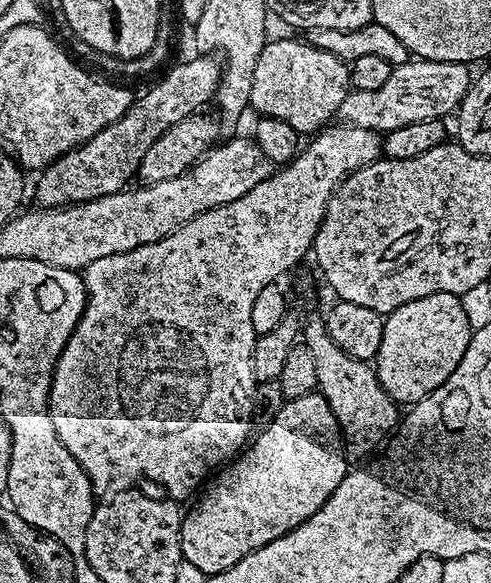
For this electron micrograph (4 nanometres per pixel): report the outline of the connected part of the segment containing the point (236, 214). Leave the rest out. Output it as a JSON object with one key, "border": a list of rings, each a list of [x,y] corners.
{"border":[[[337,121],[327,128],[321,136],[315,137],[309,143],[312,144],[309,148],[307,145],[301,151],[295,168],[283,178],[269,179],[259,188],[250,190],[250,194],[230,202],[230,206],[222,206],[222,210],[214,210],[214,214],[206,214],[206,218],[198,218],[194,222],[190,222],[190,226],[178,230],[178,234],[174,234],[170,238],[162,238],[162,242],[142,246],[130,254],[121,254],[97,261],[97,264],[84,270],[89,279],[93,299],[90,301],[85,320],[80,326],[79,332],[71,340],[63,357],[62,366],[59,367],[54,389],[53,414],[59,434],[62,434],[66,445],[72,449],[77,459],[93,475],[94,484],[101,492],[113,494],[127,491],[135,487],[136,482],[146,478],[162,484],[167,491],[165,493],[171,499],[184,502],[195,495],[193,492],[196,487],[199,489],[217,469],[233,461],[236,458],[234,456],[240,450],[242,452],[245,449],[246,440],[248,438],[250,440],[252,436],[252,433],[250,434],[252,420],[254,412],[258,410],[259,401],[260,385],[254,378],[253,368],[253,352],[256,349],[258,339],[254,330],[254,306],[258,306],[258,294],[262,294],[262,290],[269,288],[275,281],[272,279],[276,275],[277,279],[285,271],[290,260],[288,255],[295,248],[302,247],[304,243],[305,247],[313,239],[317,228],[320,227],[323,214],[327,210],[328,200],[332,197],[332,189],[342,170],[357,164],[368,164],[371,160],[380,160],[383,156],[389,155],[389,129],[383,125],[366,122]]]}

